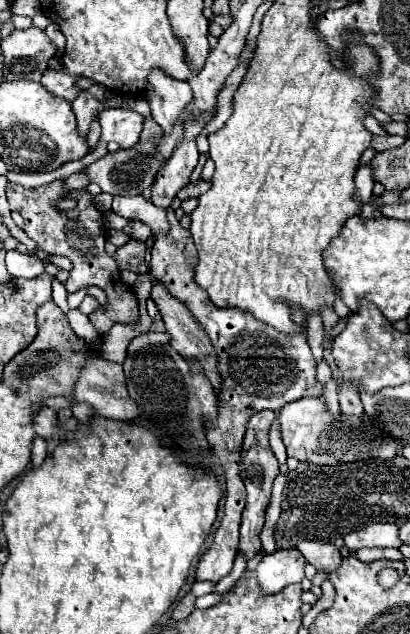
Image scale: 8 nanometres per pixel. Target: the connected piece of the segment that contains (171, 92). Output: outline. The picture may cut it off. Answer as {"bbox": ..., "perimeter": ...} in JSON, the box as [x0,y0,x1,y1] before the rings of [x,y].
{"bbox":[145,70,193,134],"perimeter":[[[161,70],[149,74],[149,92],[145,94],[149,98],[149,106],[155,122],[163,128],[165,134],[171,132],[173,122],[179,118],[183,108],[193,98],[187,82],[173,80],[171,76],[165,76],[165,72]]]}

